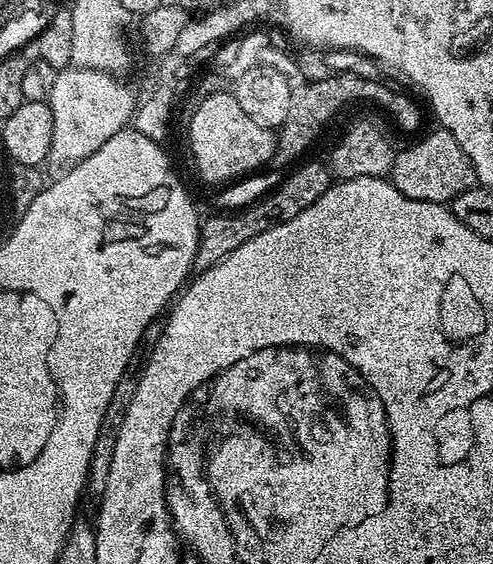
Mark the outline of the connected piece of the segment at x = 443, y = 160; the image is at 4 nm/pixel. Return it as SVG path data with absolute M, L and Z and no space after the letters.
M444 130L429 132L422 140L414 142L393 157L391 179L395 187L407 198L415 198L419 202L435 202L448 205L463 190L477 184L477 175L459 142L455 142L452 134Z

